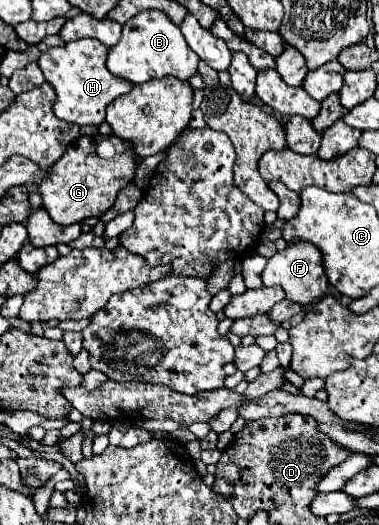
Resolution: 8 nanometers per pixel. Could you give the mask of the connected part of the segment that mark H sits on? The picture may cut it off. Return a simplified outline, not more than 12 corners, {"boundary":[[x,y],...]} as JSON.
{"boundary":[[68,42],[40,56],[54,114],[100,126],[132,90],[106,70],[106,46]]}

